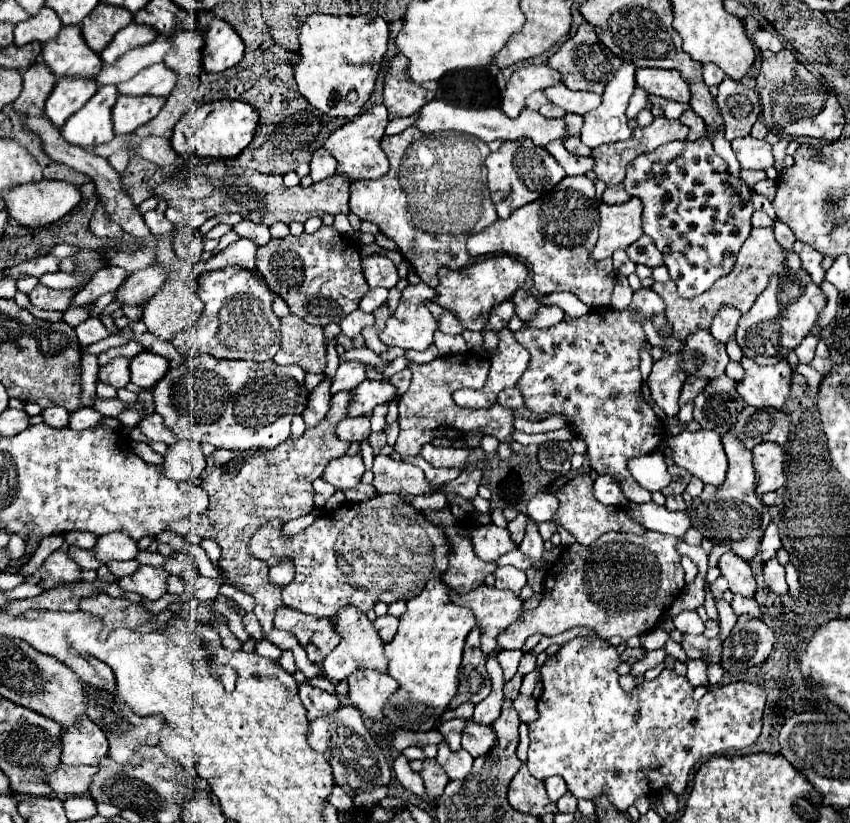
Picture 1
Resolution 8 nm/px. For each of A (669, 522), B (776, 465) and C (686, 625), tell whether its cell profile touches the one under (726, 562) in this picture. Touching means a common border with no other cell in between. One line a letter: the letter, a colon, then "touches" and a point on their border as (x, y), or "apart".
A: apart
B: apart
C: apart

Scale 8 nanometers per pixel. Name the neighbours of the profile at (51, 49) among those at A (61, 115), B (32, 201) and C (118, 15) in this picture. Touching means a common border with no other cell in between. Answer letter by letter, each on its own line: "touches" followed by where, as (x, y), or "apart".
A: touches (75, 78)
B: apart
C: touches (86, 43)

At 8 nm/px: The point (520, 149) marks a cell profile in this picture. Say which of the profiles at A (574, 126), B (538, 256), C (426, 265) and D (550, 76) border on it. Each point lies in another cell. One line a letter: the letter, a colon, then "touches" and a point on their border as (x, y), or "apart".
A: apart
B: touches (532, 201)
C: touches (488, 187)
D: apart

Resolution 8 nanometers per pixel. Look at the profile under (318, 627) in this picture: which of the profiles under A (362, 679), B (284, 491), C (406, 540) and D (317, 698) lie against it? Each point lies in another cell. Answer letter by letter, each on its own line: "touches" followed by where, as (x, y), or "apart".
A: apart
B: touches (274, 614)
C: touches (307, 613)
D: apart

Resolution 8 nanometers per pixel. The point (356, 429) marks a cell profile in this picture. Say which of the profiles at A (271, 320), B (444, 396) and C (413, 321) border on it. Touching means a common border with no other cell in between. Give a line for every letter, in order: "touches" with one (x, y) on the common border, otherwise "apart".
A: apart
B: apart
C: apart

